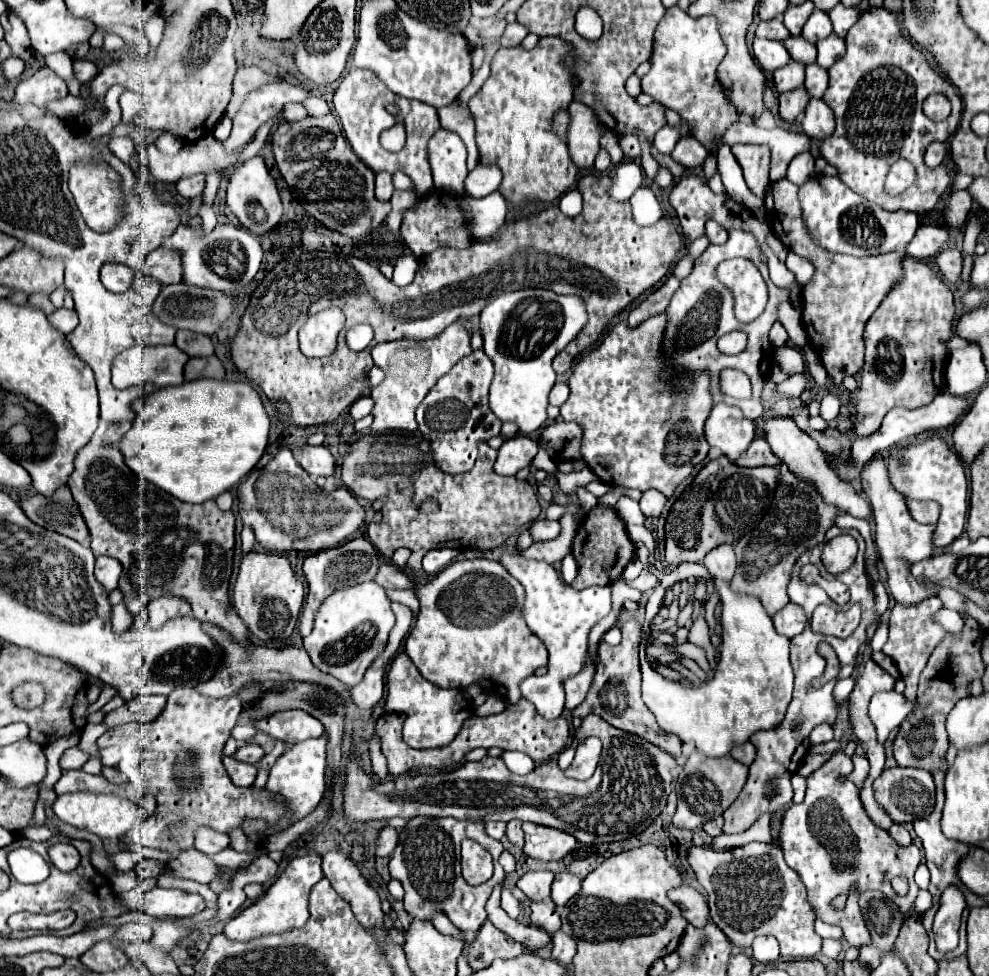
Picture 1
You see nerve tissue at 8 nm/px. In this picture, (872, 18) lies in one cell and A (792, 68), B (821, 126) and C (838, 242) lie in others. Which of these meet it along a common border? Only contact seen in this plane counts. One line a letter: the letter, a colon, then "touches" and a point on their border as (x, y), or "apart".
A: apart
B: touches (833, 116)
C: touches (871, 200)

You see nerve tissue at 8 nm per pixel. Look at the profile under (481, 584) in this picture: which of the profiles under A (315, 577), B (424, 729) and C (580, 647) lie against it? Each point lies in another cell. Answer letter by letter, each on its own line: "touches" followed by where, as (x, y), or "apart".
A: touches (377, 569)
B: touches (426, 678)
C: touches (521, 607)

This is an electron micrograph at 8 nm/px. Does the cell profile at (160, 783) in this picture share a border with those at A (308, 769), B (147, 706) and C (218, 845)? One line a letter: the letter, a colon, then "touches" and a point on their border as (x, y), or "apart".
A: touches (283, 800)
B: touches (159, 713)
C: touches (213, 829)

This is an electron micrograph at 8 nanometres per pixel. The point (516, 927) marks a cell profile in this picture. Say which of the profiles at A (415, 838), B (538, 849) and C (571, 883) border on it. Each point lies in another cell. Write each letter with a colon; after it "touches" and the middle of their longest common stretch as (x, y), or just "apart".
A: touches (485, 907)
B: apart
C: apart

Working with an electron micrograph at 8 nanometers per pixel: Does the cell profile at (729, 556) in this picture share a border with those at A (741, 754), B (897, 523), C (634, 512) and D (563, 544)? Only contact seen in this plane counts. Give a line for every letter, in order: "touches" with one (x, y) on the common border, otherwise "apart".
A: apart
B: apart
C: apart
D: apart

